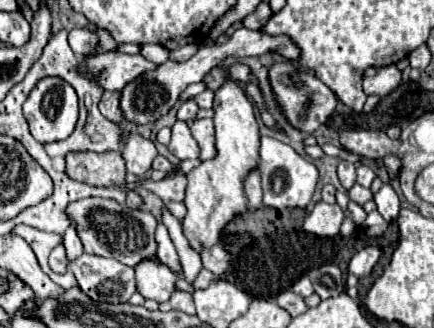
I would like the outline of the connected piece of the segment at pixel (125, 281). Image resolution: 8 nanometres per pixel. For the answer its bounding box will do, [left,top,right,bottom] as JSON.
[70,253,136,303]

